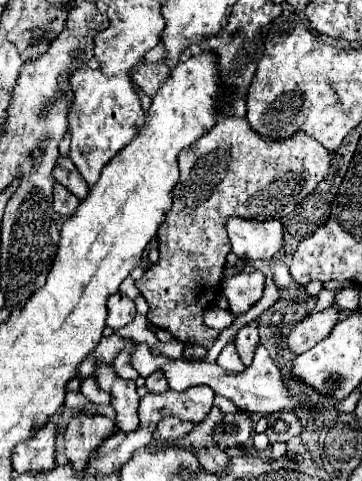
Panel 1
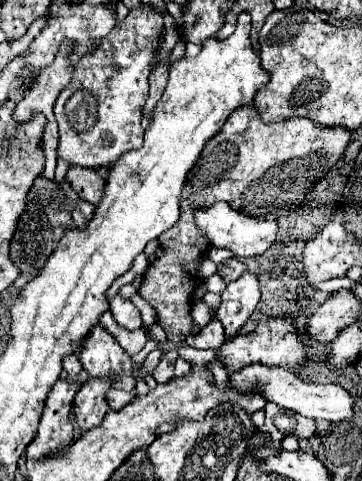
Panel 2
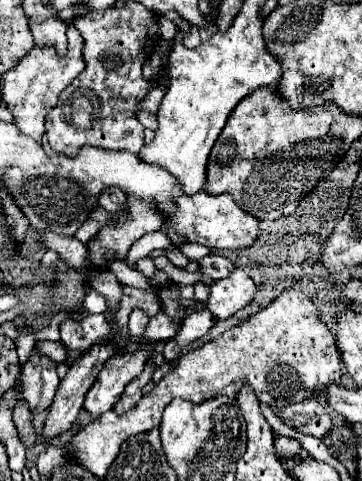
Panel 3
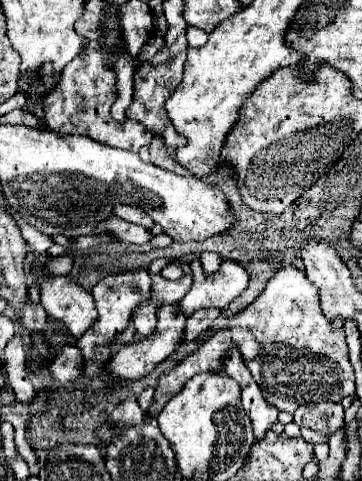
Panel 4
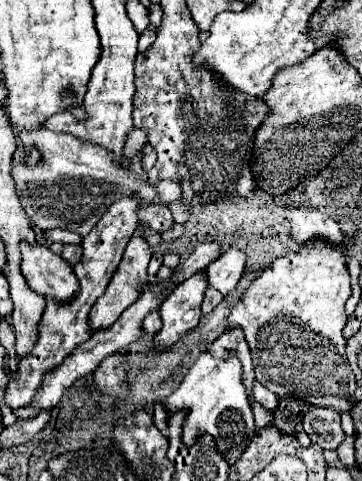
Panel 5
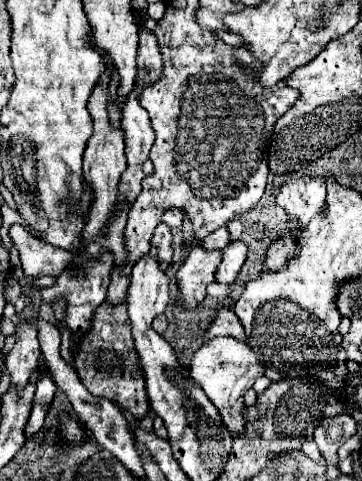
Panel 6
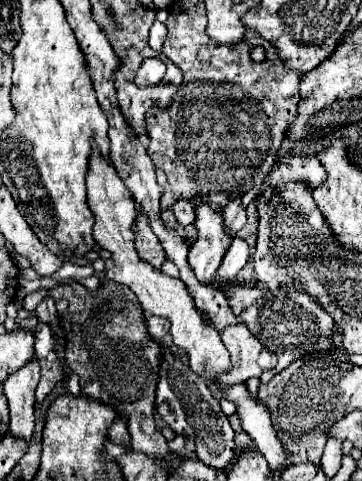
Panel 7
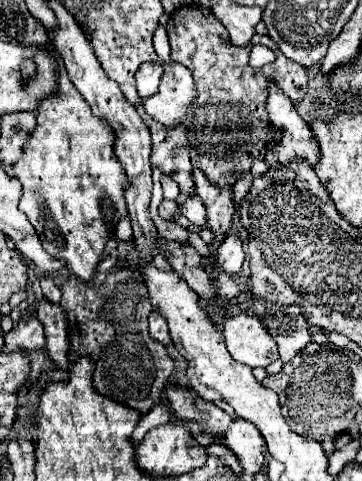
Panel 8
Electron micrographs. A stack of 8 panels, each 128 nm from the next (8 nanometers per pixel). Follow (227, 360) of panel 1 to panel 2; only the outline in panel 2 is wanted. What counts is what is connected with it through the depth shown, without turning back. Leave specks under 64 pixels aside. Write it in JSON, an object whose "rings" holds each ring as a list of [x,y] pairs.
{"rings":[[[244,272],[238,280],[230,282],[222,292],[222,304],[216,310],[218,318],[222,318],[226,338],[232,336],[254,312],[260,300],[260,286],[254,274]]]}

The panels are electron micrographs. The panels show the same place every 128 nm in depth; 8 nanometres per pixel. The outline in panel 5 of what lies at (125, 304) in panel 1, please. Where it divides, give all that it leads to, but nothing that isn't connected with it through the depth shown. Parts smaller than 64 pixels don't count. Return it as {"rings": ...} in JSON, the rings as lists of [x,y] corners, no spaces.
{"rings":[[[150,312],[150,314],[144,318],[142,328],[144,328],[144,332],[148,332],[148,334],[158,334],[160,328],[162,328],[162,318],[160,318],[160,314],[158,314],[158,312]]]}

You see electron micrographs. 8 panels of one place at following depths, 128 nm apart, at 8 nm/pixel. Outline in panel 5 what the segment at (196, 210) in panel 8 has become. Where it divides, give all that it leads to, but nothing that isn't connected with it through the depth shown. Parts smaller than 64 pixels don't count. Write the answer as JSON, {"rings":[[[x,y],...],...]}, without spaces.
{"rings":[[[154,204],[154,206],[142,206],[140,208],[140,222],[158,230],[158,232],[166,232],[174,226],[172,220],[172,212],[168,206],[164,204]]]}

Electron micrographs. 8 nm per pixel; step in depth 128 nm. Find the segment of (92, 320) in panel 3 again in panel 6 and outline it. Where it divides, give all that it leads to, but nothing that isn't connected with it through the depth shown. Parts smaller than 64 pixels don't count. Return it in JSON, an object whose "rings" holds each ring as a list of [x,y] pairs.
{"rings":[[[20,224],[10,226],[10,238],[14,240],[14,246],[20,252],[22,270],[28,276],[40,278],[40,276],[58,276],[64,272],[68,262],[72,262],[72,252],[64,252],[60,248],[52,248],[38,238],[30,236],[28,230]]]}

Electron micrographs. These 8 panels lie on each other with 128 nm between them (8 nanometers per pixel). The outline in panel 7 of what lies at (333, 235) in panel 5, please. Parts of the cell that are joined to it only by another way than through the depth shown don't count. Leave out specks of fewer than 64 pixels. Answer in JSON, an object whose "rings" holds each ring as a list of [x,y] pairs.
{"rings":[[[290,154],[284,156],[268,174],[270,186],[280,186],[286,182],[304,180],[310,188],[324,182],[324,166],[316,154]]]}

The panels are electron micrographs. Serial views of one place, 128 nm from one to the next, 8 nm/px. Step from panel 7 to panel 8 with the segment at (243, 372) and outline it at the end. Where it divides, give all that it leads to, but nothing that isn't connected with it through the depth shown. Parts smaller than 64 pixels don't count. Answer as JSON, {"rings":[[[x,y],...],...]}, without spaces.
{"rings":[[[240,312],[228,318],[224,322],[224,338],[232,358],[250,368],[266,368],[278,358],[278,344],[256,314]]]}

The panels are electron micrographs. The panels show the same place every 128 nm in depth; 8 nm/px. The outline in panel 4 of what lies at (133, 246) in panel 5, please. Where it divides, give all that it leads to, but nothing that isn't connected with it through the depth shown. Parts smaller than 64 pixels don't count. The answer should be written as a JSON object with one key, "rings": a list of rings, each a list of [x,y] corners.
{"rings":[[[144,268],[108,274],[106,278],[102,278],[92,288],[92,294],[94,294],[96,310],[98,310],[98,320],[84,332],[84,336],[80,336],[80,340],[76,340],[76,344],[82,348],[82,354],[84,354],[84,360],[86,360],[84,372],[90,378],[94,378],[100,372],[102,364],[110,358],[112,350],[108,348],[108,344],[116,334],[120,334],[128,326],[132,308],[138,306],[144,298],[150,296],[150,274]]]}

